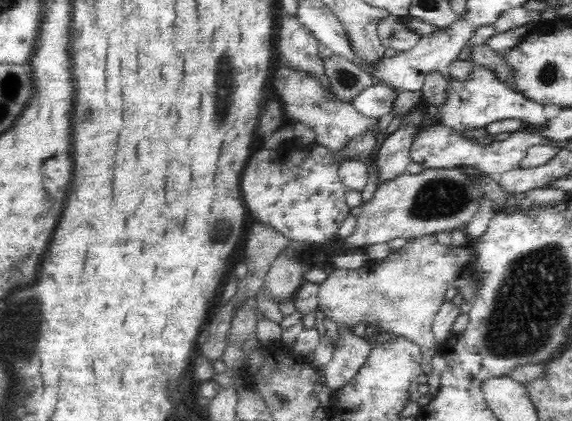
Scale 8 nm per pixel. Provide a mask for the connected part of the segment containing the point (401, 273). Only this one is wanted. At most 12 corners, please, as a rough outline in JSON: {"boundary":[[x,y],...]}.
{"boundary":[[412,238],[360,269],[335,268],[318,307],[346,328],[439,352],[433,319],[470,264],[466,247]]}

